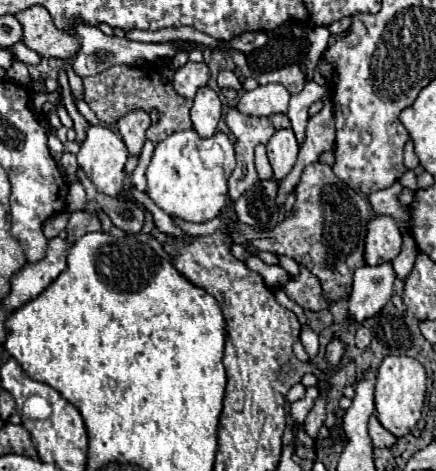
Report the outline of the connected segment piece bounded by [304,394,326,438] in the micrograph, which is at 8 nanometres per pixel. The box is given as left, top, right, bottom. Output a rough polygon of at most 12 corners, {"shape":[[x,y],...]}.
{"shape":[[320,394],[304,420],[304,430],[316,438],[326,418],[326,398]]}

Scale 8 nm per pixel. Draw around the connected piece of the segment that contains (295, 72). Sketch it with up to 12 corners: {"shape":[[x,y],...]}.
{"shape":[[292,64],[258,76],[260,84],[278,82],[290,94],[302,92],[306,80]]}

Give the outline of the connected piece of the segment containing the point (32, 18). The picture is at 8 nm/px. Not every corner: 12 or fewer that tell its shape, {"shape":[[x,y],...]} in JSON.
{"shape":[[44,6],[16,14],[22,42],[46,58],[68,60],[80,50],[58,30]]}

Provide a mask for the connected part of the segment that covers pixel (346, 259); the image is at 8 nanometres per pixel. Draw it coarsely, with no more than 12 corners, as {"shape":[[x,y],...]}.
{"shape":[[322,162],[304,168],[272,230],[176,218],[190,236],[238,232],[318,276],[330,302],[364,266],[370,204]]}

